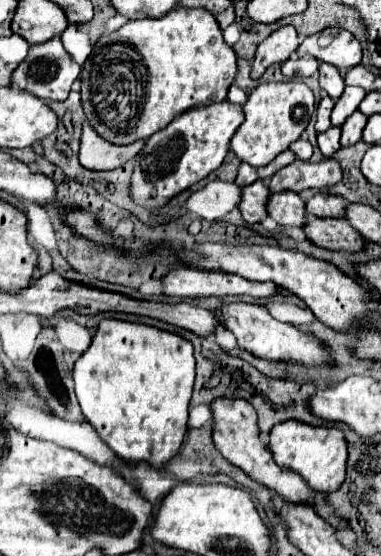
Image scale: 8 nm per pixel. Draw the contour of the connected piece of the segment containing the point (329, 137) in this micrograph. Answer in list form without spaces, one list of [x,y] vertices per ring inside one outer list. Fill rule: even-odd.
[[[329,127],[327,131],[319,133],[317,139],[319,139],[321,153],[325,157],[331,157],[341,147],[341,143],[339,143],[339,139],[341,139],[341,127]]]

